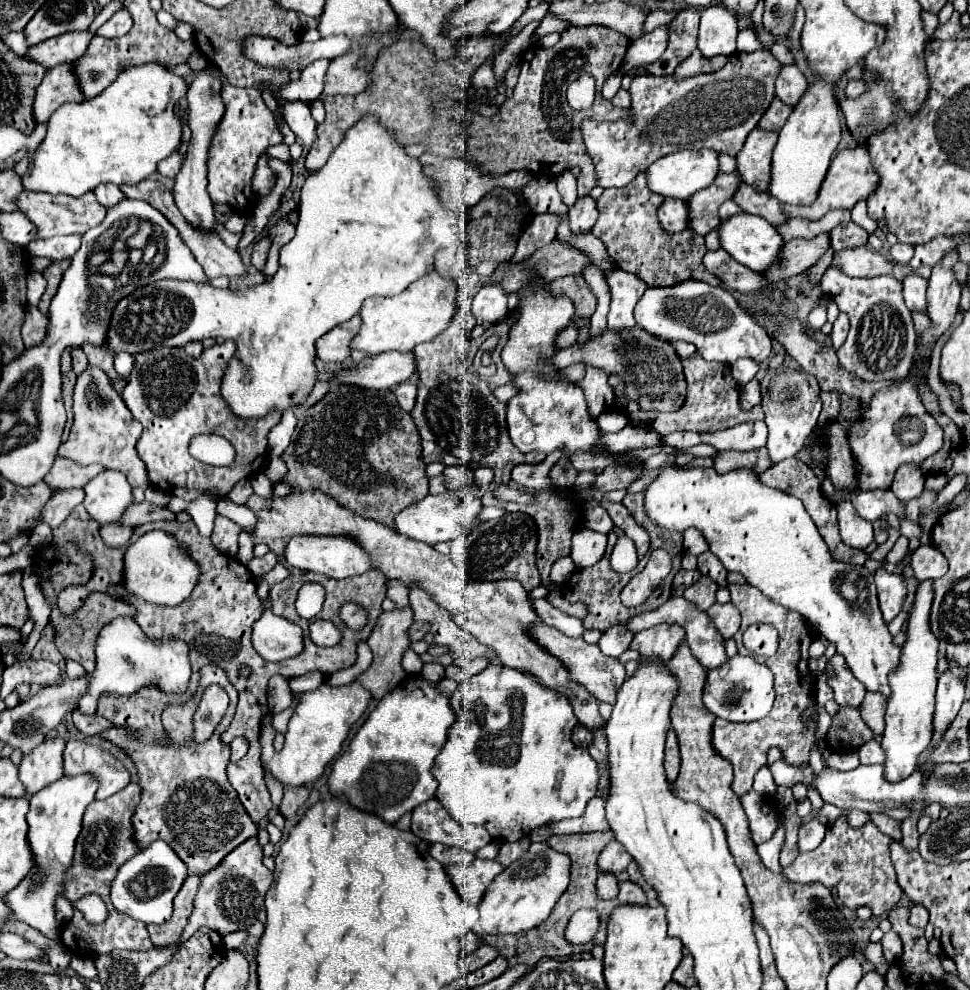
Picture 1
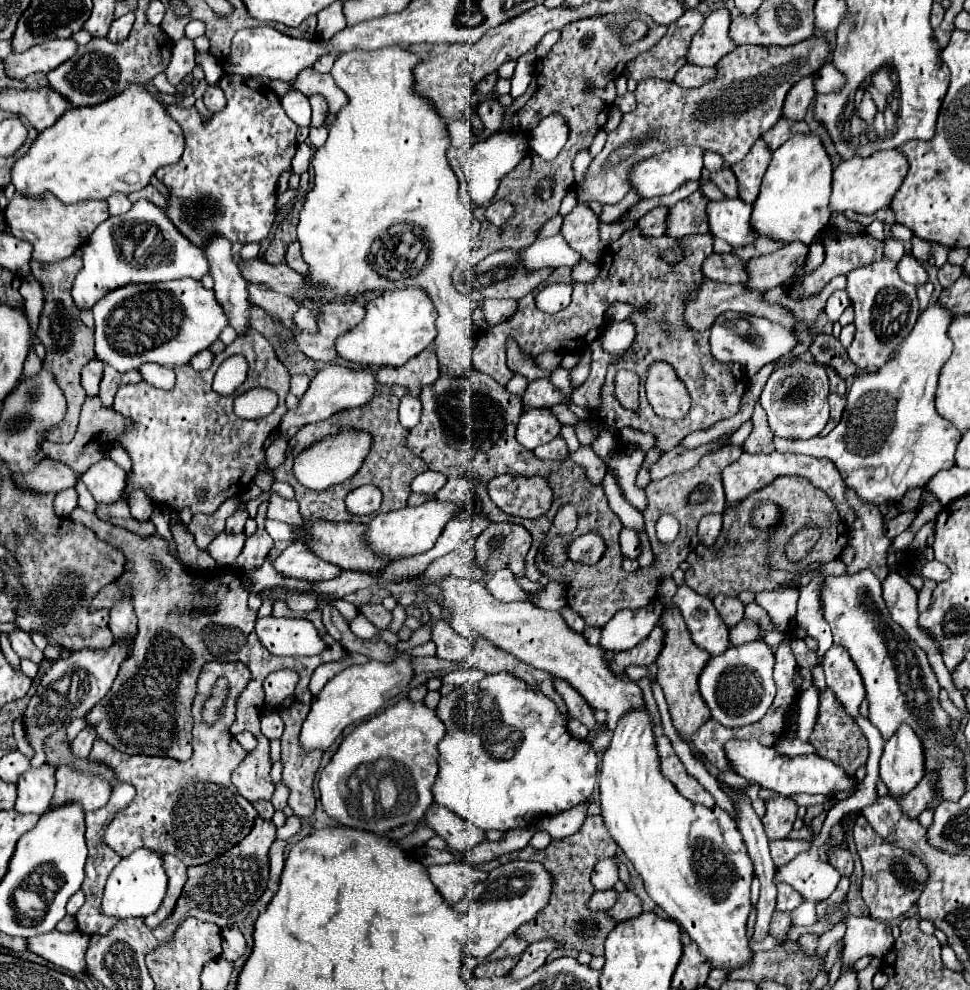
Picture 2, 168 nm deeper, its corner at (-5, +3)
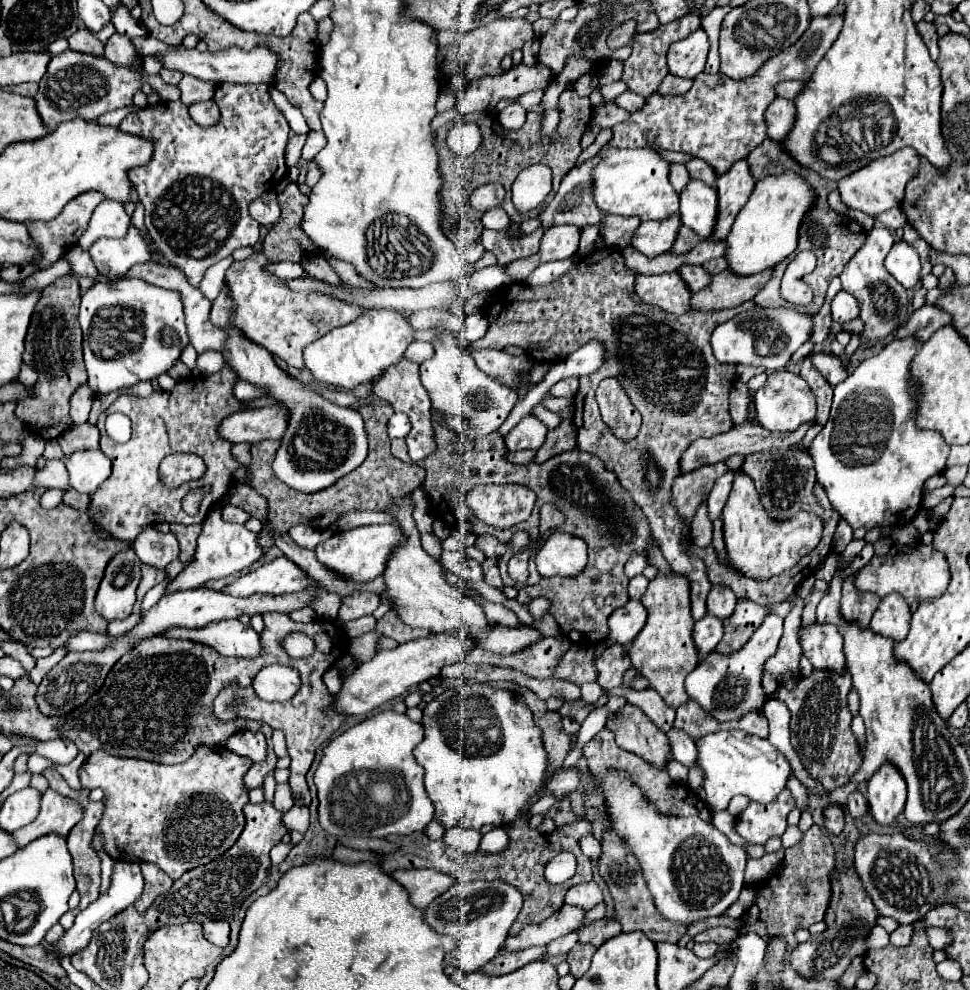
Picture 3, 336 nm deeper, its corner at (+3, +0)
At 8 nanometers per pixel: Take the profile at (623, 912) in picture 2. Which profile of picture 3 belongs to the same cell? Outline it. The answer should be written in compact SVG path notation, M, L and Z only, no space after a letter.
M601 918L601 920L595 920L587 926L581 926L577 930L577 934L579 934L579 942L593 944L593 946L599 948L605 940L621 934L621 924L615 918L609 918L609 920Z

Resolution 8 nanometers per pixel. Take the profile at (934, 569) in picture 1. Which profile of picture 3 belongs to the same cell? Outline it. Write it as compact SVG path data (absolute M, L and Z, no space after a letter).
M913 542L913 544L895 543L891 548L896 549L892 549L883 558L873 556L871 562L857 572L855 582L857 582L859 590L877 592L881 598L885 594L899 592L909 604L913 600L923 602L929 598L939 598L939 594L943 594L943 590L949 584L949 566L947 566L947 560L943 558L943 554L933 550L933 546L923 546L921 542Z

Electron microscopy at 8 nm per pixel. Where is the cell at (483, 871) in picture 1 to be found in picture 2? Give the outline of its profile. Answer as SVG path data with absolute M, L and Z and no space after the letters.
M465 863L433 865L433 867L427 867L427 875L447 903L457 903L459 899L463 899L467 889L487 879L485 871L479 871Z

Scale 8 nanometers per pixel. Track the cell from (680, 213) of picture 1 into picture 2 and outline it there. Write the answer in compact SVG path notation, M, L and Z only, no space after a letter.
M655 207L639 219L639 229L643 231L643 235L659 237L665 233L665 219L667 219L667 207Z

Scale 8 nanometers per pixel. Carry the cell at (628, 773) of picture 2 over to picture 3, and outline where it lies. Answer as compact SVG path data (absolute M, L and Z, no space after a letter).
M611 768L601 780L601 792L607 802L607 816L611 822L611 828L619 834L619 838L625 842L625 846L633 852L637 858L645 882L649 886L651 898L657 906L657 910L671 922L677 924L695 924L703 922L709 916L723 916L725 910L739 898L739 892L743 888L743 870L747 862L747 854L729 842L729 838L719 832L711 822L701 820L699 816L671 816L659 812L659 808L647 800L643 790L631 780L631 774L627 770Z

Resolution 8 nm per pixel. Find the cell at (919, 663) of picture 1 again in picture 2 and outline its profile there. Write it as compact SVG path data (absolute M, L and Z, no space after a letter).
M901 725L885 743L879 771L893 799L895 795L907 795L907 791L915 789L919 779L923 779L923 747L909 725Z

